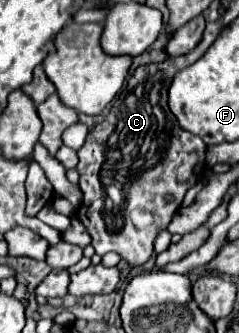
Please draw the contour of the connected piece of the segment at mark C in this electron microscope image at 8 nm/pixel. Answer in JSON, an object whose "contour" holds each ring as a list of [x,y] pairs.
{"contour":[[[186,56],[166,58],[164,62],[136,68],[118,98],[114,100],[110,114],[88,132],[84,146],[78,150],[78,186],[84,198],[76,210],[76,218],[90,232],[92,246],[98,256],[104,256],[106,252],[116,252],[130,266],[144,264],[154,252],[154,238],[170,224],[174,212],[180,208],[184,194],[196,186],[198,178],[206,168],[206,144],[198,136],[182,130],[176,116],[168,108],[168,88],[174,74],[184,68],[184,58]]]}

